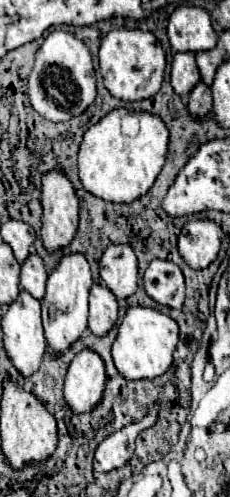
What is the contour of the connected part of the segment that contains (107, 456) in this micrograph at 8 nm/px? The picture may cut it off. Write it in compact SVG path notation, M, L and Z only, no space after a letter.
M130 424L104 438L94 454L94 470L110 472L122 468L134 454L134 440L138 434L140 434L138 426Z

